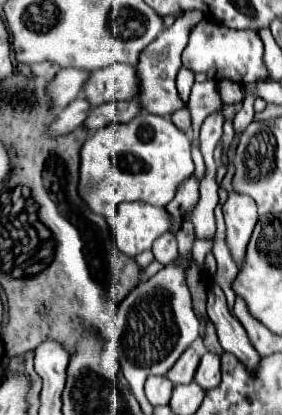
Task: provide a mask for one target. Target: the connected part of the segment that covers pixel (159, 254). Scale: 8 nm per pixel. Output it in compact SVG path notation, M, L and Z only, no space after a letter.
M170 232L162 234L162 236L154 242L152 252L154 252L154 260L158 260L160 264L168 264L168 262L172 262L172 258L178 256L176 238L174 238Z

